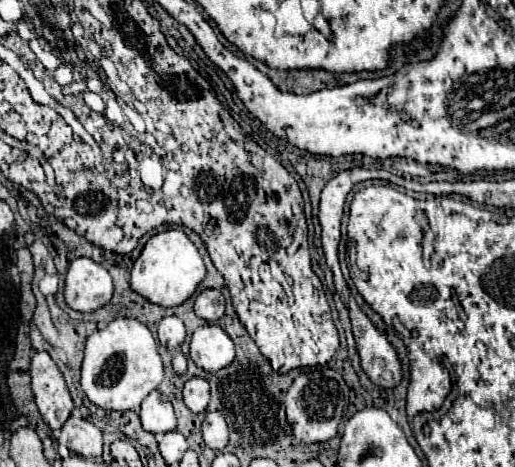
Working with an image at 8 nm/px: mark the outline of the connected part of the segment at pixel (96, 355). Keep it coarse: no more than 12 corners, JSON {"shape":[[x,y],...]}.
{"shape":[[115,318],[87,338],[85,396],[133,410],[159,388],[151,330]]}

